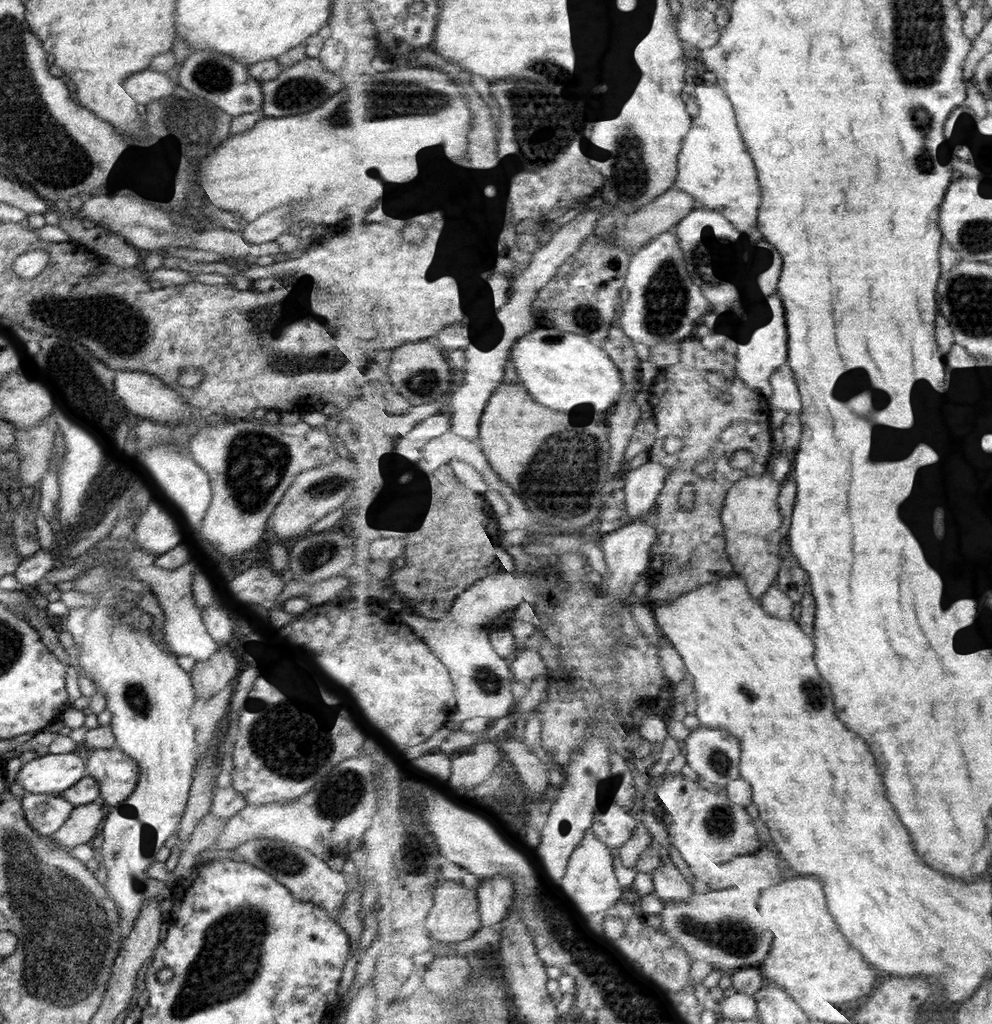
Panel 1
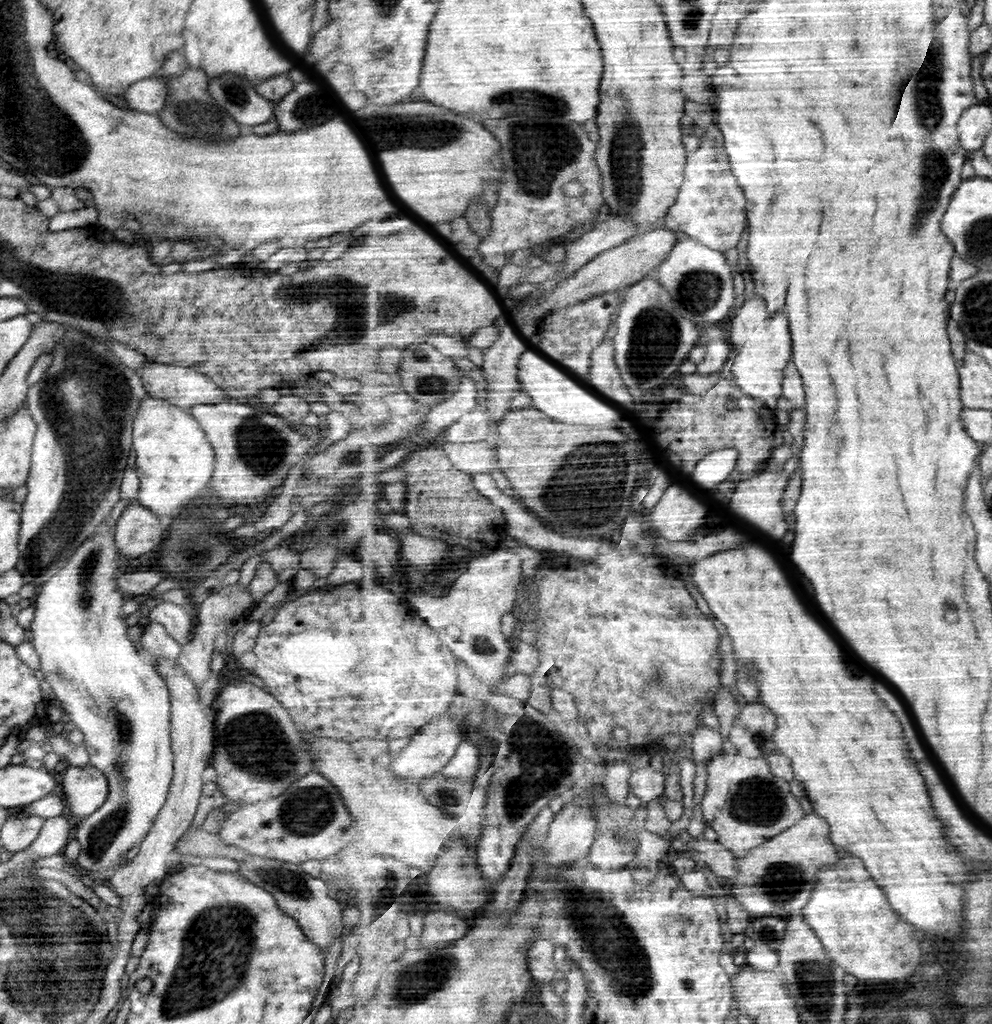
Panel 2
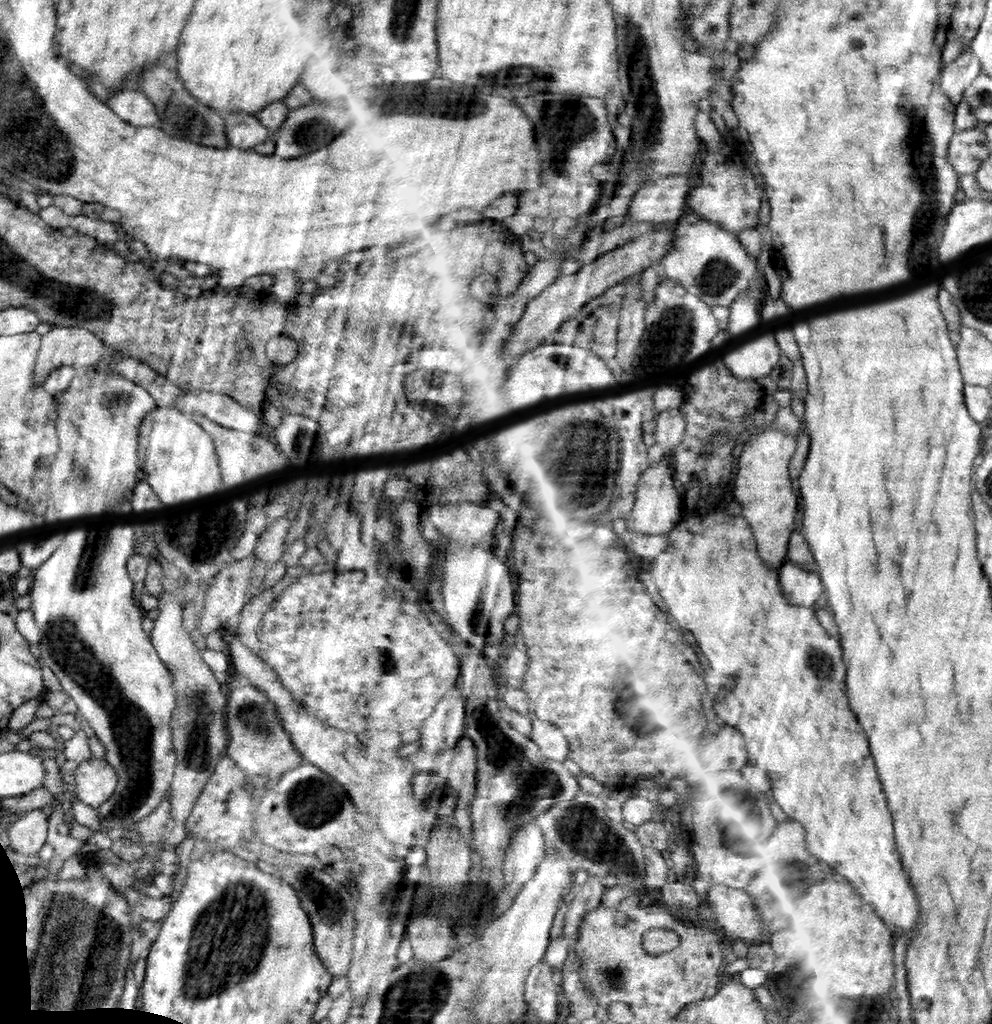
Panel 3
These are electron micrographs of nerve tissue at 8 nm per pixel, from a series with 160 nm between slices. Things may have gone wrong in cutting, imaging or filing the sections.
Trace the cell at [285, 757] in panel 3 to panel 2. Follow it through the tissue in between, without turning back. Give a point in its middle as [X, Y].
[258, 754]

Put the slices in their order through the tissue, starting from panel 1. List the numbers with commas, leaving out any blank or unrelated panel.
1, 2, 3

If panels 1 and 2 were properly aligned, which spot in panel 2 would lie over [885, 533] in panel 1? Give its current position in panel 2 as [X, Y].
[892, 539]

